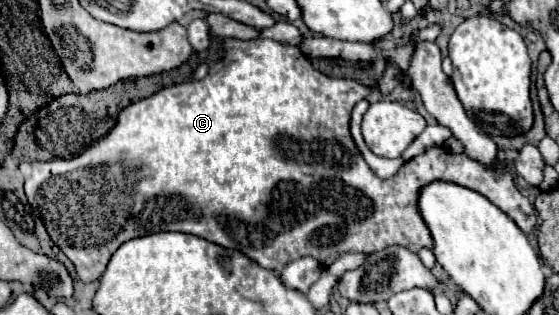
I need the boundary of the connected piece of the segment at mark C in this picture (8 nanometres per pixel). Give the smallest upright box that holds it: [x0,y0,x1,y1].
[24,39,536,283]

